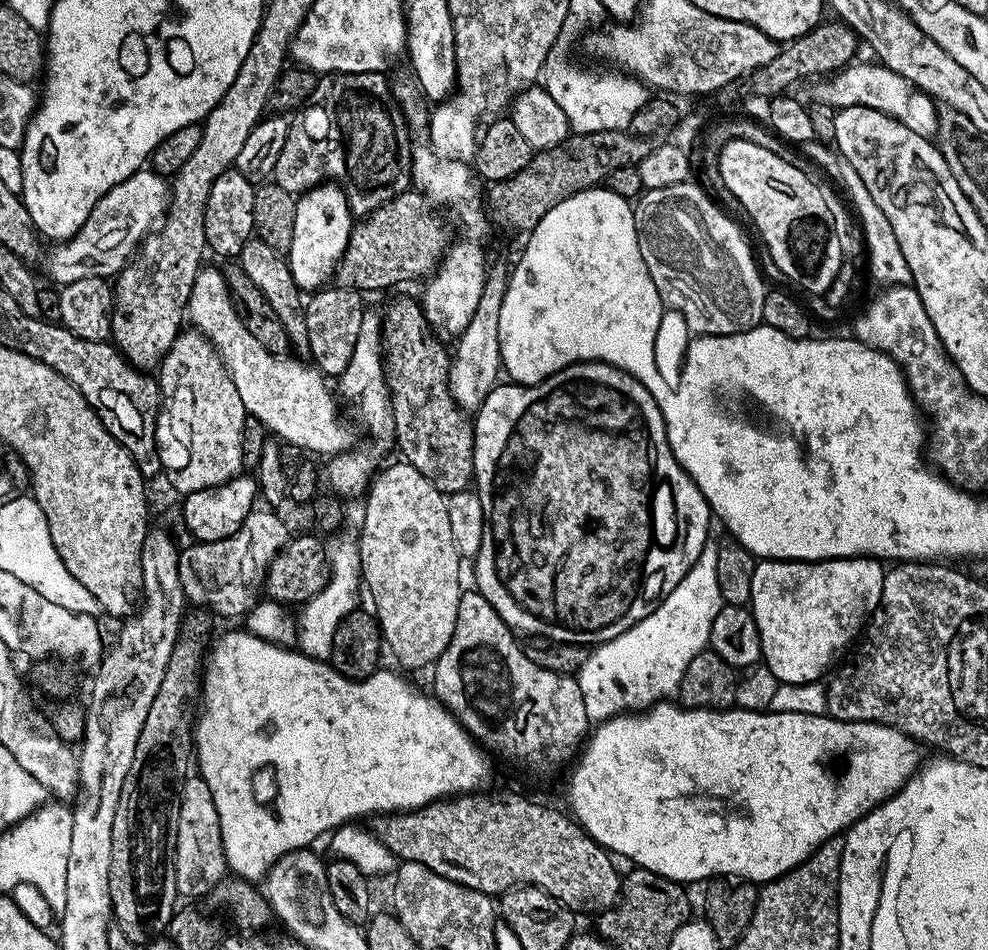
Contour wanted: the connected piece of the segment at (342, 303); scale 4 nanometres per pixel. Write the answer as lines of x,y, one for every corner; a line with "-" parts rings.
325,286
311,293
304,309
308,335
307,355
311,363
319,368
325,377
339,378
346,370
346,366
350,366
350,358
353,357
354,344
366,309
364,300
365,297
355,288

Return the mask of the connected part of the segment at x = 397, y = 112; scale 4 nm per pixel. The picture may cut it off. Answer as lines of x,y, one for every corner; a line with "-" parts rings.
383,71
362,74
329,72
321,75
317,79
311,101
299,109
300,120
291,121
286,146
282,146
282,158
278,158
274,183
282,186
282,190
296,194
301,191
300,184
315,186
340,178
336,176
345,176
349,184
348,206
356,218
371,216
376,208
381,208
386,202
409,191
412,184
414,140
408,137
409,121
400,107
399,100
396,99
393,85
388,85
384,75

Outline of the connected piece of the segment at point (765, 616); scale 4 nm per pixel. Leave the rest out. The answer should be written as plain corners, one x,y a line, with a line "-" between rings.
852,556
848,560
768,560
768,588
761,587
758,592
760,608
753,607
751,614
756,619
758,634
760,635
760,655
763,667
773,672
774,678
782,684
811,684
821,679
820,675
840,656
840,651
861,635
862,629
867,625
871,615
876,611
882,598
884,585
885,565
879,559
867,556

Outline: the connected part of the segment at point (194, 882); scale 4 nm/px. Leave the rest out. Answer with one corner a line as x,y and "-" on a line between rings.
198,774
189,775
180,789
180,809
178,810
178,830
174,858
174,878
176,891
181,897
207,897
219,880
225,879
228,863
222,846
222,830
218,822
218,810
214,810
214,798
210,786

